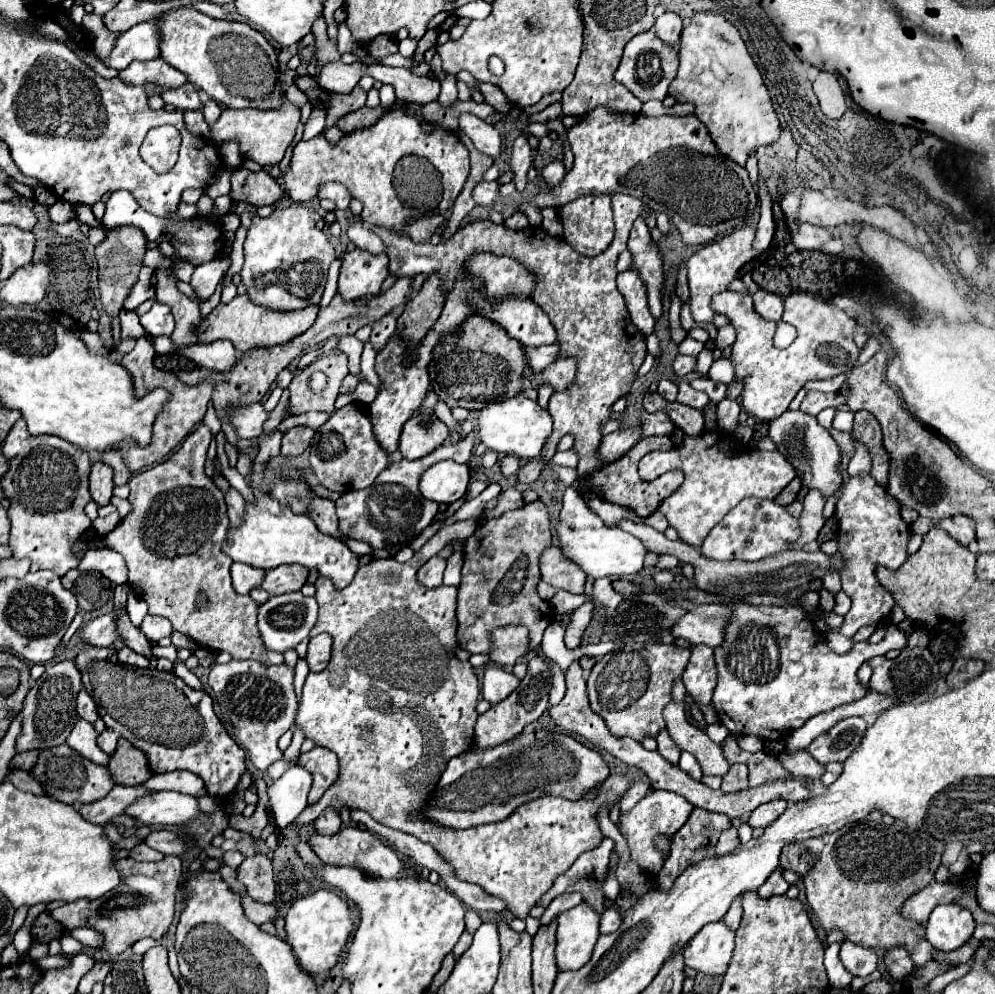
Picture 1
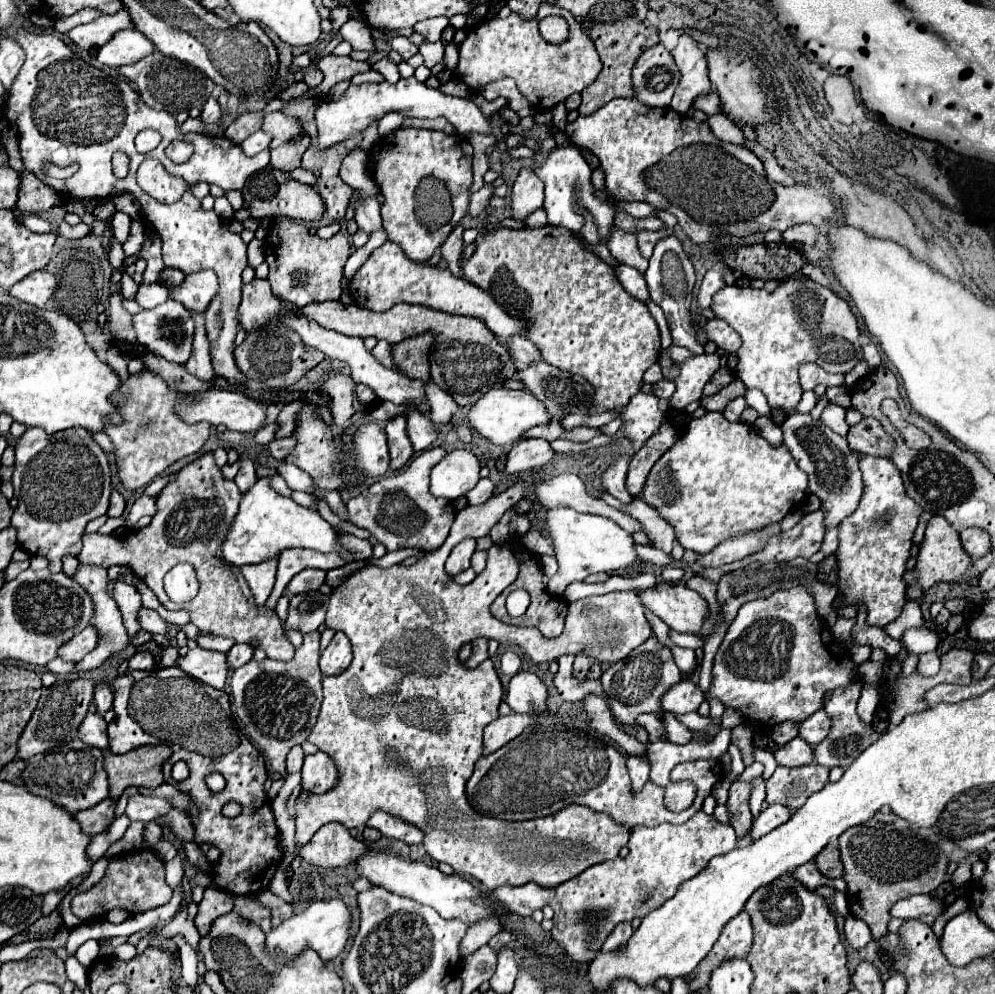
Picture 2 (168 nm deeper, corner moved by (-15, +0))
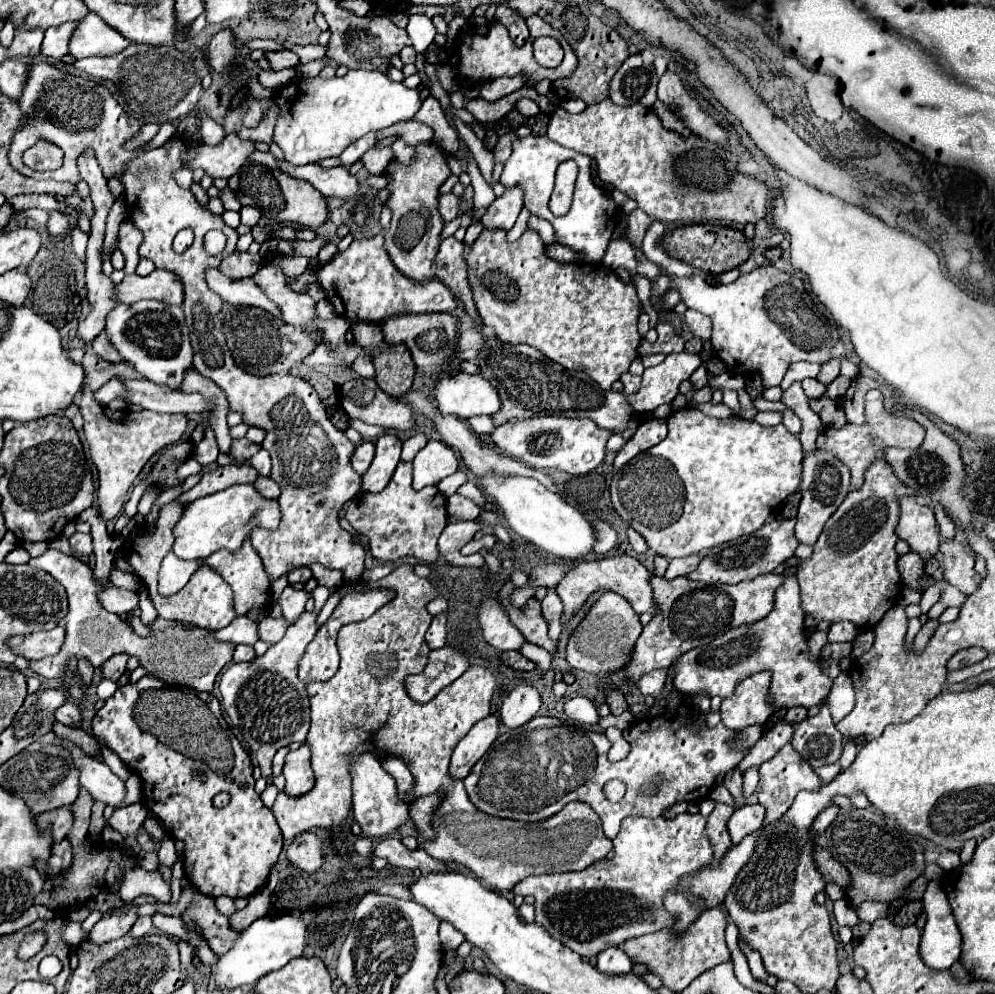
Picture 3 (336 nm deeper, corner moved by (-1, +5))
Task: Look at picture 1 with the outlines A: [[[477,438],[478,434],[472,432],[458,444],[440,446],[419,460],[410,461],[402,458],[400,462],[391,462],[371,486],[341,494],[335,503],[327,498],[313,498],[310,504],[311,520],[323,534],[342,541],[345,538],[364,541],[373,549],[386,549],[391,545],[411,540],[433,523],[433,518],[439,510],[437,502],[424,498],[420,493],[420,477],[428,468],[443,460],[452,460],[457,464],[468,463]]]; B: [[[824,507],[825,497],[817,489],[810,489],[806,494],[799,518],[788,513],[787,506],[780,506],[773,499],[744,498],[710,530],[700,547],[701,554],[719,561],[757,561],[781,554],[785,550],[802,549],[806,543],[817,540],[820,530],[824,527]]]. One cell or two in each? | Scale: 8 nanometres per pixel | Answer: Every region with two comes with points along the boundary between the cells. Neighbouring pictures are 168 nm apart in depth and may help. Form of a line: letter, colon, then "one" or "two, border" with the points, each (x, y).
A: two, border (335, 503), (334, 508), (339, 529), (347, 537)
B: two, border (799, 518), (800, 535), (796, 540), (797, 548)

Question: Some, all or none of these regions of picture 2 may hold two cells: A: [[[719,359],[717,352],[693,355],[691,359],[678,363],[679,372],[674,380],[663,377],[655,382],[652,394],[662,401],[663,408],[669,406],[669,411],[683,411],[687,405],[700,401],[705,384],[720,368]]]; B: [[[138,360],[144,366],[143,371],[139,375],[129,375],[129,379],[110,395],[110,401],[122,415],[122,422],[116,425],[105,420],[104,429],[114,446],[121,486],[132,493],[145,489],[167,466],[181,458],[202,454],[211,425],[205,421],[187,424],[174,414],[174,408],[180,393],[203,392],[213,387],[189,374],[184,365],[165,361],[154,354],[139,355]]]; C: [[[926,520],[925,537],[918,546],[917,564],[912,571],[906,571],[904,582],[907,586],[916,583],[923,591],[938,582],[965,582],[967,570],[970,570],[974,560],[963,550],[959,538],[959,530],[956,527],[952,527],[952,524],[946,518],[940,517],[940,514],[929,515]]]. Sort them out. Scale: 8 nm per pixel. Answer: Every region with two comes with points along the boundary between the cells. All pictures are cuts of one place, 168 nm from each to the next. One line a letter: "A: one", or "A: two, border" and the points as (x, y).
A: two, border (672, 380), (675, 386), (674, 391), (662, 401)
B: two, border (144, 369), (149, 369), (156, 373), (172, 389), (179, 393)
C: one

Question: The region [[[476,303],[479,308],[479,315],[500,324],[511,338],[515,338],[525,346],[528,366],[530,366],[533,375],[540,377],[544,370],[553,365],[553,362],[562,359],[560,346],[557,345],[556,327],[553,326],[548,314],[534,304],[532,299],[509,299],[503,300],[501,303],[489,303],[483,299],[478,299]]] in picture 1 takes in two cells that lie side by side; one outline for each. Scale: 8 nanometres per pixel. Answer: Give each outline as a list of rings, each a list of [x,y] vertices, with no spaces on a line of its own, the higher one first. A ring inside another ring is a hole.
[[[509,299],[501,303],[476,300],[479,315],[485,316],[504,327],[511,338],[525,347],[554,345],[558,343],[556,327],[548,314],[532,299]]]
[[[542,345],[537,347],[525,347],[528,366],[533,375],[540,377],[544,370],[547,370],[553,362],[562,359],[560,346]]]

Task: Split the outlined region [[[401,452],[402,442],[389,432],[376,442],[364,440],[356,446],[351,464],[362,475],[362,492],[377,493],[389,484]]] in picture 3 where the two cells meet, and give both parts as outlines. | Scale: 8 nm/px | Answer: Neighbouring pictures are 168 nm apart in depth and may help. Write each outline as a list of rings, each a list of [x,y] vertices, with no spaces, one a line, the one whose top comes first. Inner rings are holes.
[[[385,432],[375,444],[375,456],[371,466],[362,476],[362,492],[377,493],[389,484],[402,452],[402,442],[398,437]]]
[[[364,440],[363,443],[356,446],[355,452],[351,460],[353,469],[357,470],[357,473],[363,476],[371,462],[373,462],[375,456],[375,444],[374,442]]]

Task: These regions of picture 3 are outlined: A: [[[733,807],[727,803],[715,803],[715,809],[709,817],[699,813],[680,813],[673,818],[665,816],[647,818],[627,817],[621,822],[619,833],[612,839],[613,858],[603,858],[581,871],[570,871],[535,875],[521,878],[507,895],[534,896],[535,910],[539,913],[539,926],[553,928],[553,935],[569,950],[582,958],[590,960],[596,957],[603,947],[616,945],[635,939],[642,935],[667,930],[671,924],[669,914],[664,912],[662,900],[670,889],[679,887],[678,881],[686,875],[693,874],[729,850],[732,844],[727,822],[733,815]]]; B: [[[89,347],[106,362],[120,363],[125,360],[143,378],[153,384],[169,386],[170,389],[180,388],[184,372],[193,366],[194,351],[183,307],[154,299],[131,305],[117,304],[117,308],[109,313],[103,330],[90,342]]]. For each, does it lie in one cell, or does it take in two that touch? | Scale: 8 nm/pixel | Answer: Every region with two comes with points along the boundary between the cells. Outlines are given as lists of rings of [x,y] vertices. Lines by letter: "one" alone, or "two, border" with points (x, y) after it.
A: two, border (706, 818), (705, 829), (713, 852), (712, 854), (715, 858)
B: two, border (103, 328), (112, 344), (122, 359)

